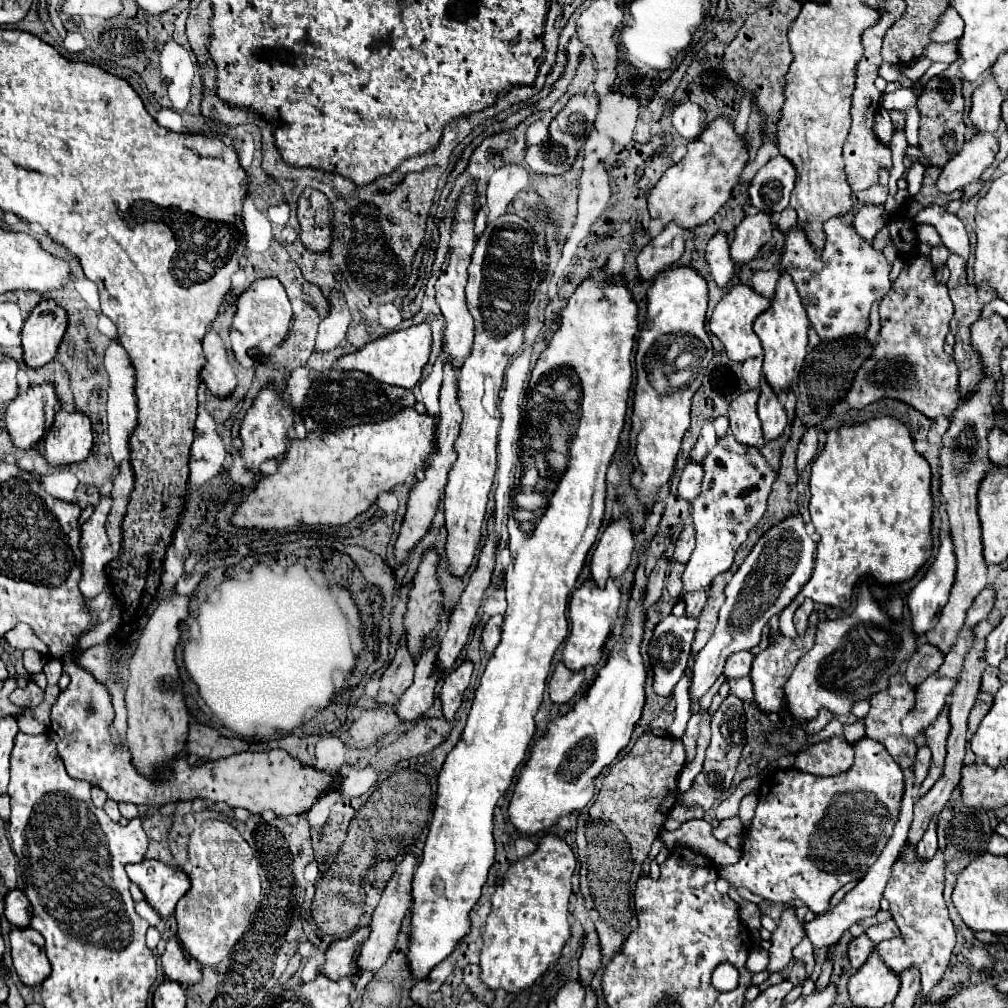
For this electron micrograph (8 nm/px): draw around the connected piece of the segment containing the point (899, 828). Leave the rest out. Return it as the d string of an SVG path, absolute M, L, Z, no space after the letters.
M914 765L906 771L904 795L902 795L902 805L900 805L898 821L896 821L896 825L894 825L894 833L892 833L892 837L888 839L886 847L882 849L882 855L878 855L874 867L870 867L870 871L856 883L856 887L854 887L850 893L846 893L846 897L844 897L832 911L826 911L826 913L822 913L822 915L816 915L812 921L808 921L808 923L804 925L806 937L810 939L810 943L812 943L814 949L822 949L822 947L834 945L834 943L842 937L842 933L844 933L852 923L856 923L856 921L860 921L860 919L866 919L866 917L872 917L872 915L880 909L880 899L884 897L882 893L884 893L884 887L886 887L886 883L888 883L888 879L890 879L890 871L892 871L892 867L894 867L894 863L896 863L896 859L898 859L898 855L900 855L900 849L902 849L904 843L906 843L906 835L908 835L908 831L910 831L910 819L912 819L912 807L914 807L912 789L914 789Z

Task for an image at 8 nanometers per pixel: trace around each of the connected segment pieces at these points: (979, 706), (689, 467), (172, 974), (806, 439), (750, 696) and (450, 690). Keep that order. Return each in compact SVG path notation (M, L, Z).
M978 693L978 699L976 699L976 705L972 707L972 711L970 711L970 717L968 717L968 729L974 733L976 729L978 729L978 725L980 725L980 721L982 721L982 717L990 711L990 707L992 707L992 695L990 693Z
M688 459L686 467L684 467L684 471L682 471L682 477L680 477L678 493L680 493L684 499L692 501L692 499L698 495L700 485L702 485L702 463Z
M178 937L168 939L166 949L162 953L162 967L168 979L180 985L194 985L202 979L200 963L196 959L190 959L190 955L186 955L182 945L178 943Z
M808 429L808 433L802 437L802 441L800 441L800 445L798 445L798 455L796 455L798 475L802 475L804 467L814 459L814 455L816 455L816 445L818 445L816 429Z
M742 677L742 679L732 679L728 681L730 683L730 693L736 695L738 699L742 701L748 701L748 703L754 703L754 691L752 691L752 679L750 677Z
M464 661L458 669L454 669L450 675L446 675L442 691L440 691L440 701L442 701L442 713L448 721L452 721L456 711L460 709L462 695L470 683L470 677L472 677L470 661Z

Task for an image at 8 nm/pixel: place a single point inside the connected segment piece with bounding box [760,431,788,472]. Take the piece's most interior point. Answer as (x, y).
(771, 451)

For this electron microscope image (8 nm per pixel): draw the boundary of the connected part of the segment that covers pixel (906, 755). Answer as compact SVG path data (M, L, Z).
M902 673L890 677L890 687L886 691L880 691L870 699L870 711L866 715L866 735L878 743L882 743L888 753L894 757L894 761L906 771L914 763L916 751L926 745L924 733L920 733L914 741L904 741L902 737L902 719L908 715L908 711L914 707L914 689L906 683L906 677Z

